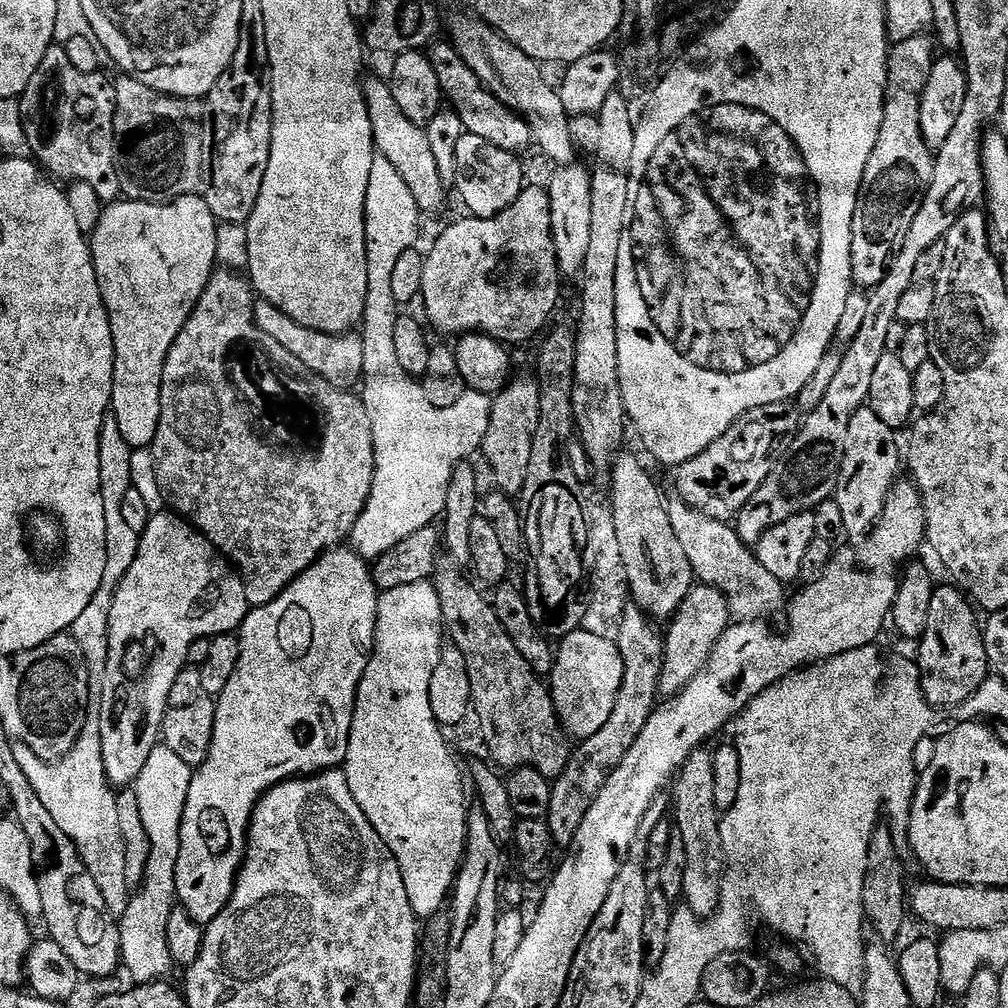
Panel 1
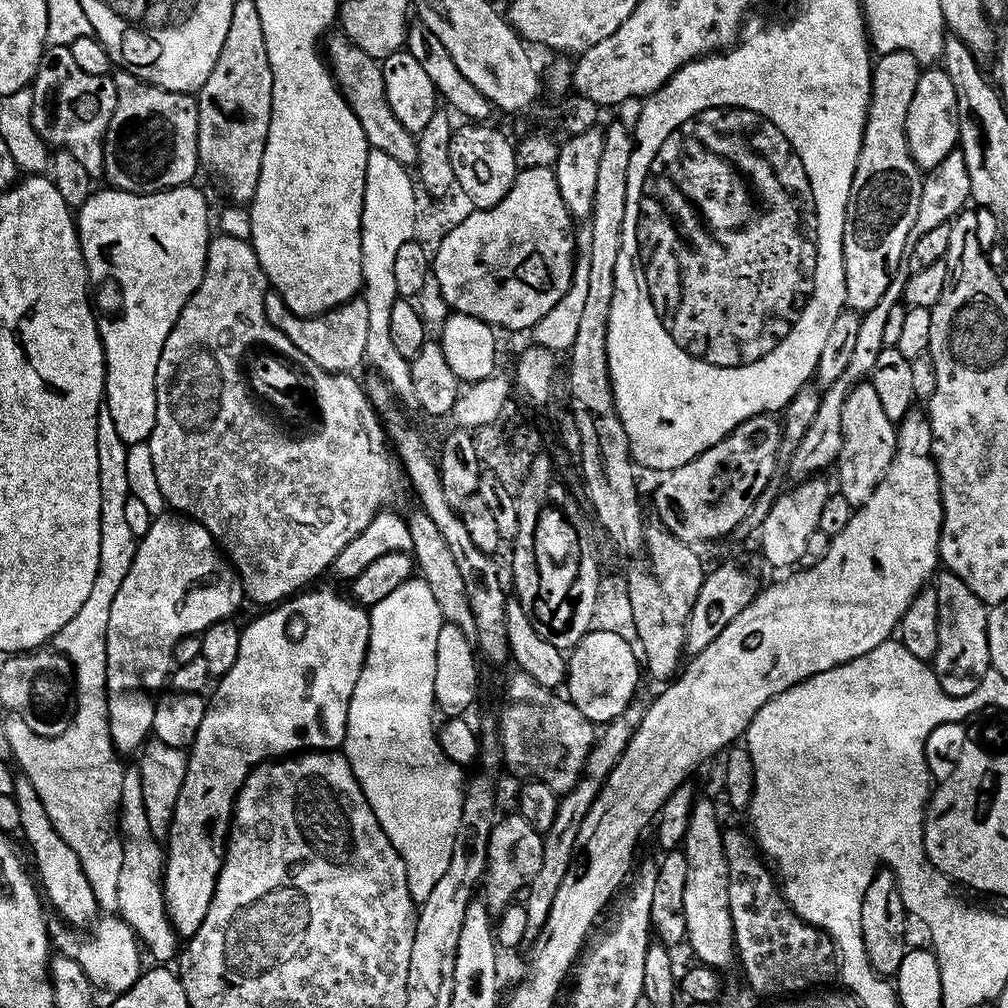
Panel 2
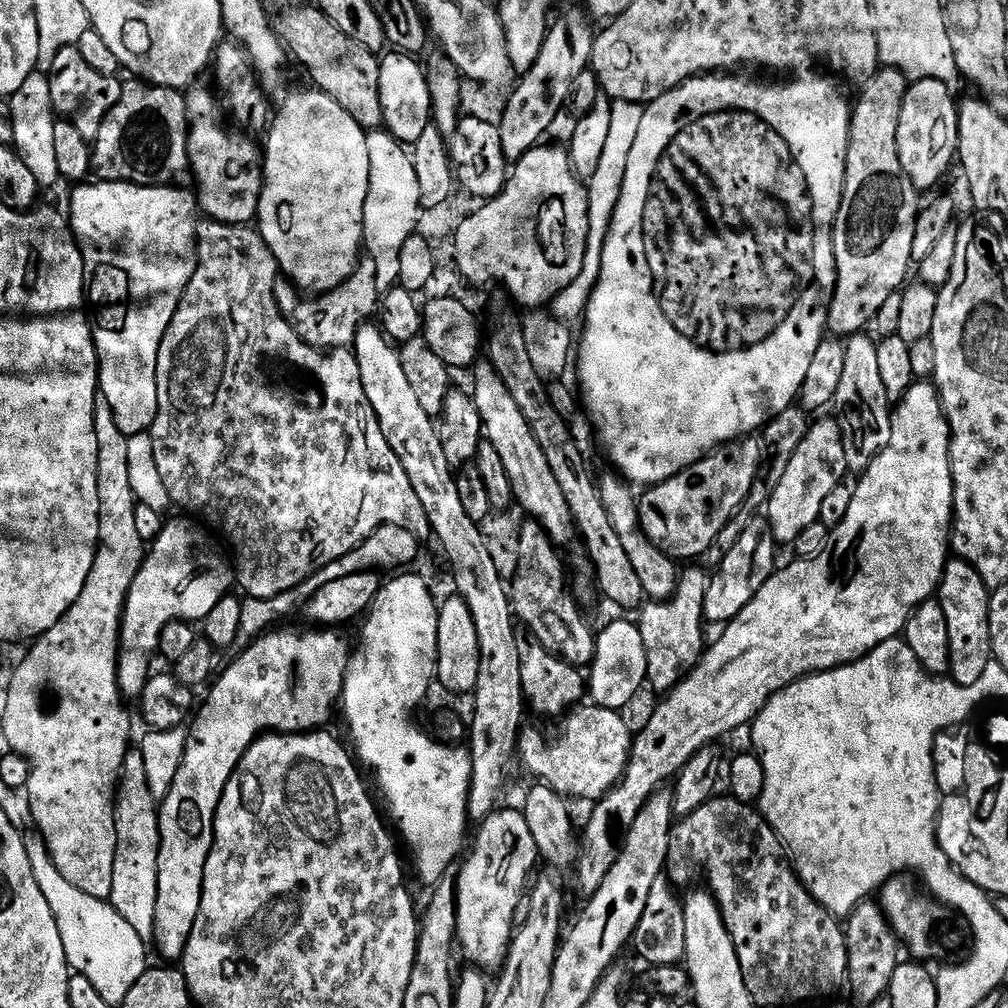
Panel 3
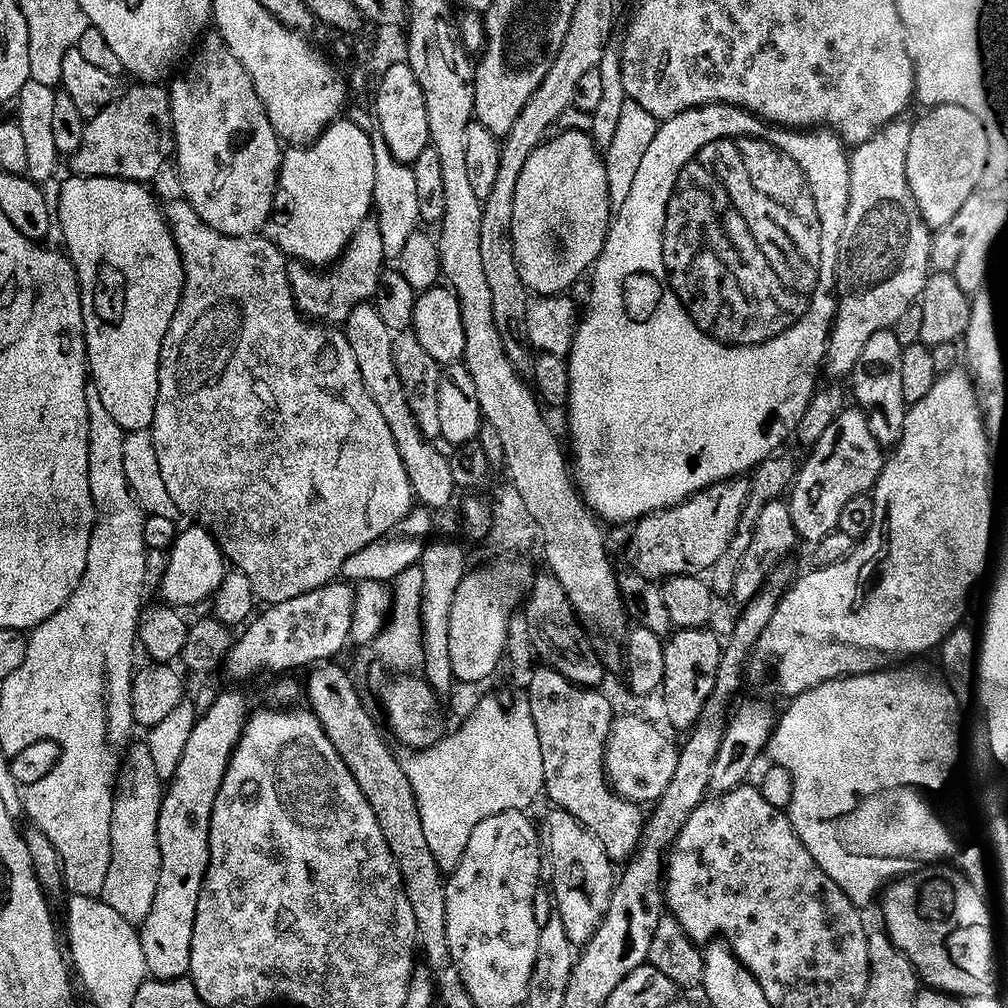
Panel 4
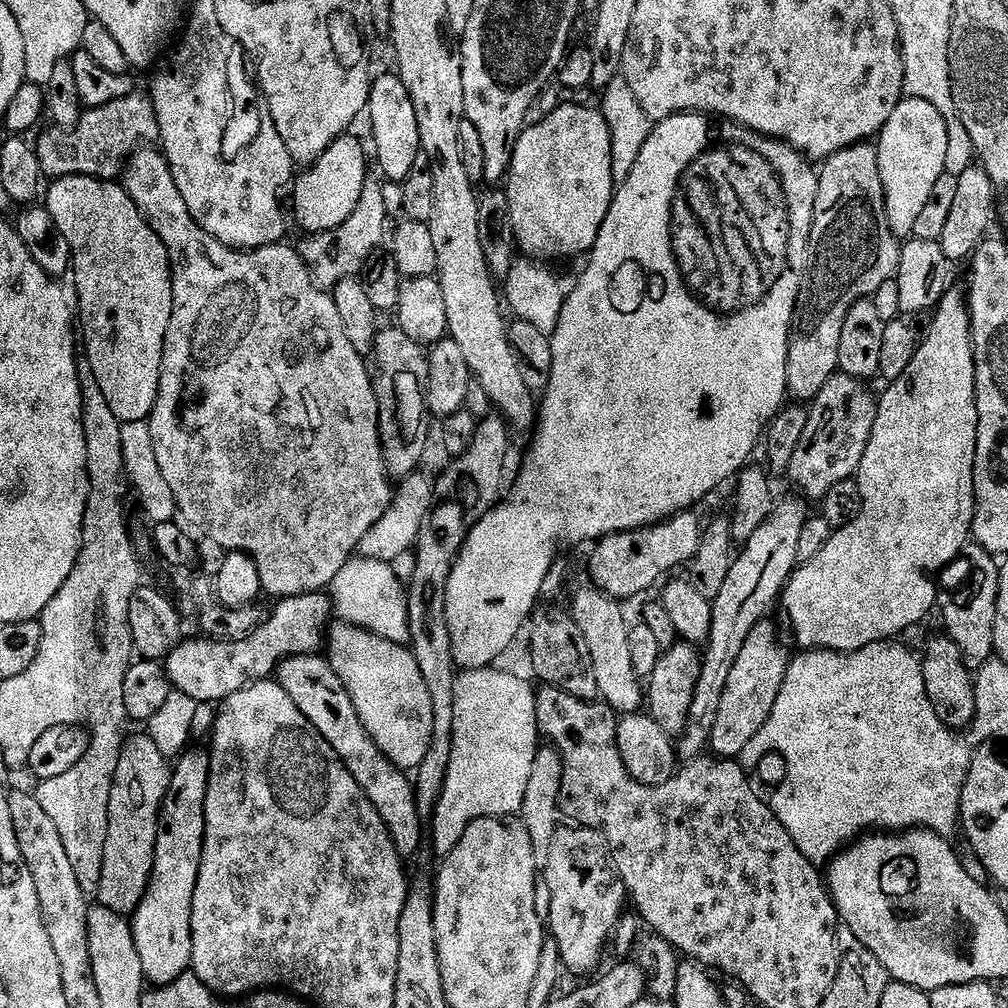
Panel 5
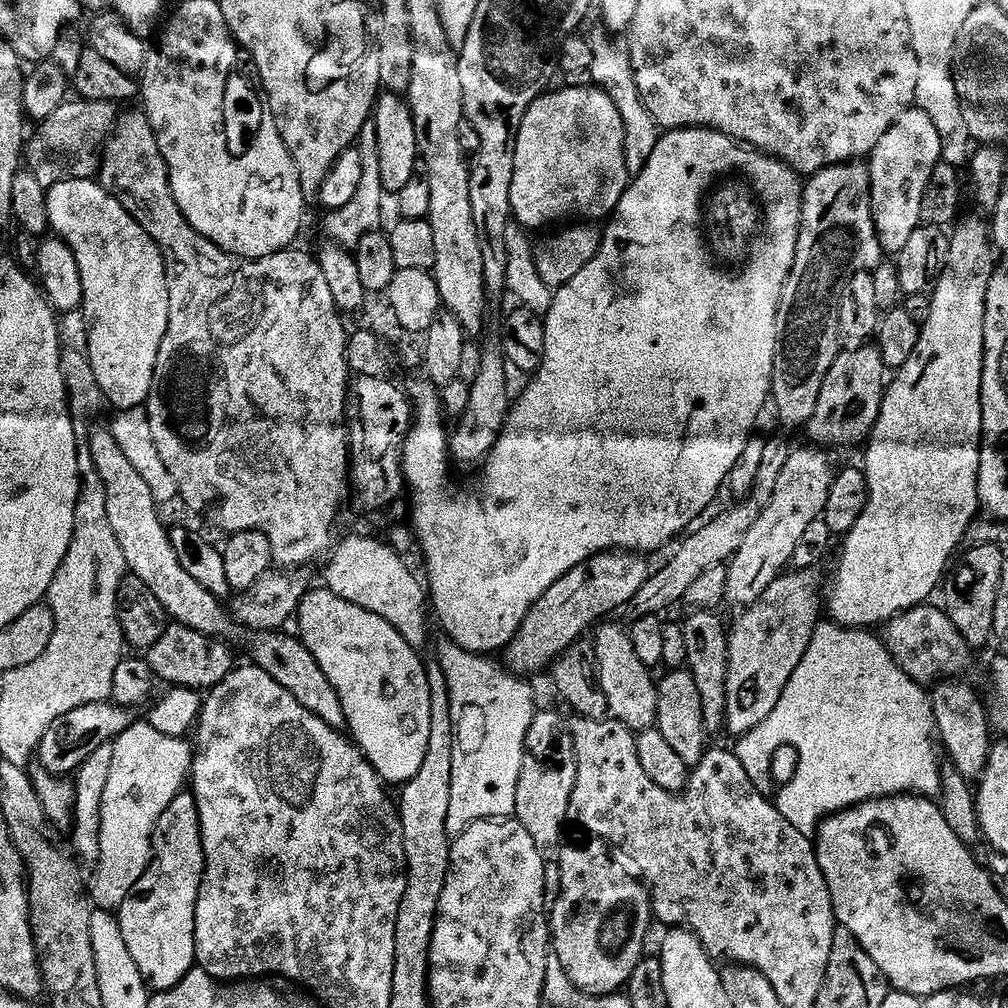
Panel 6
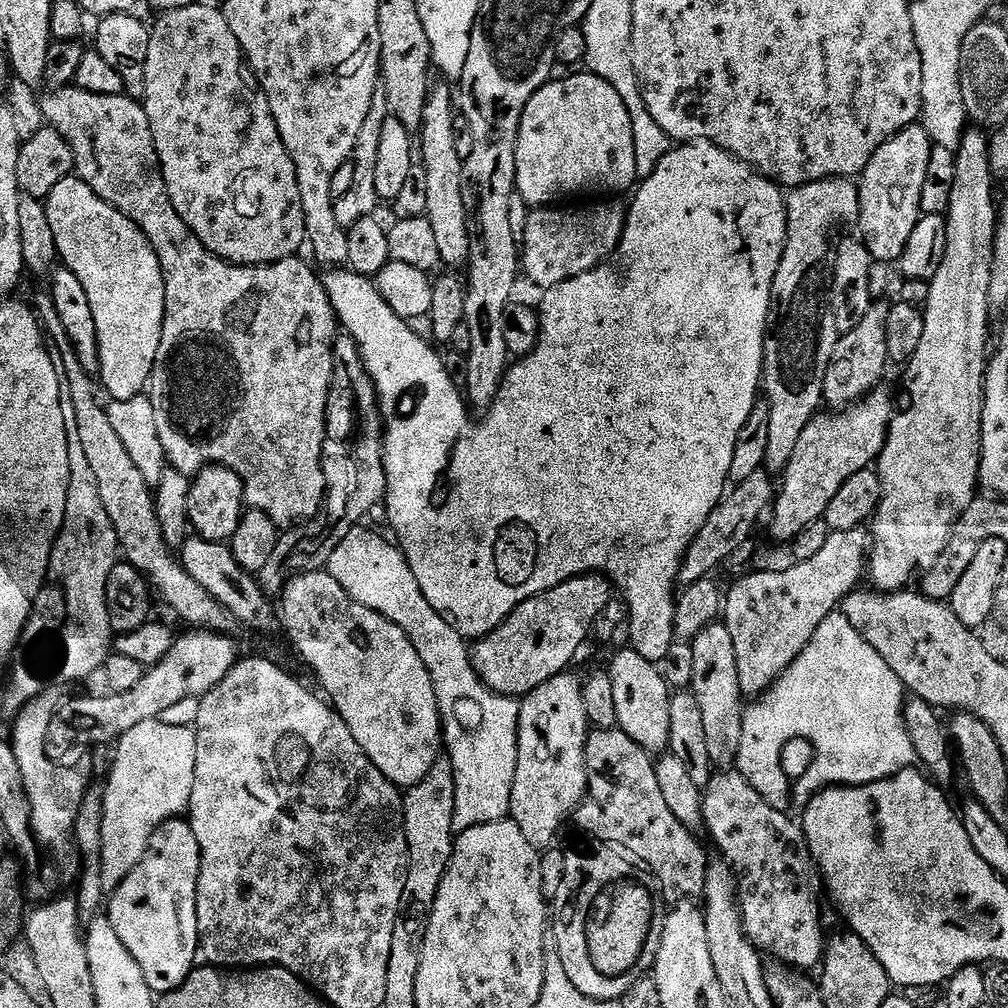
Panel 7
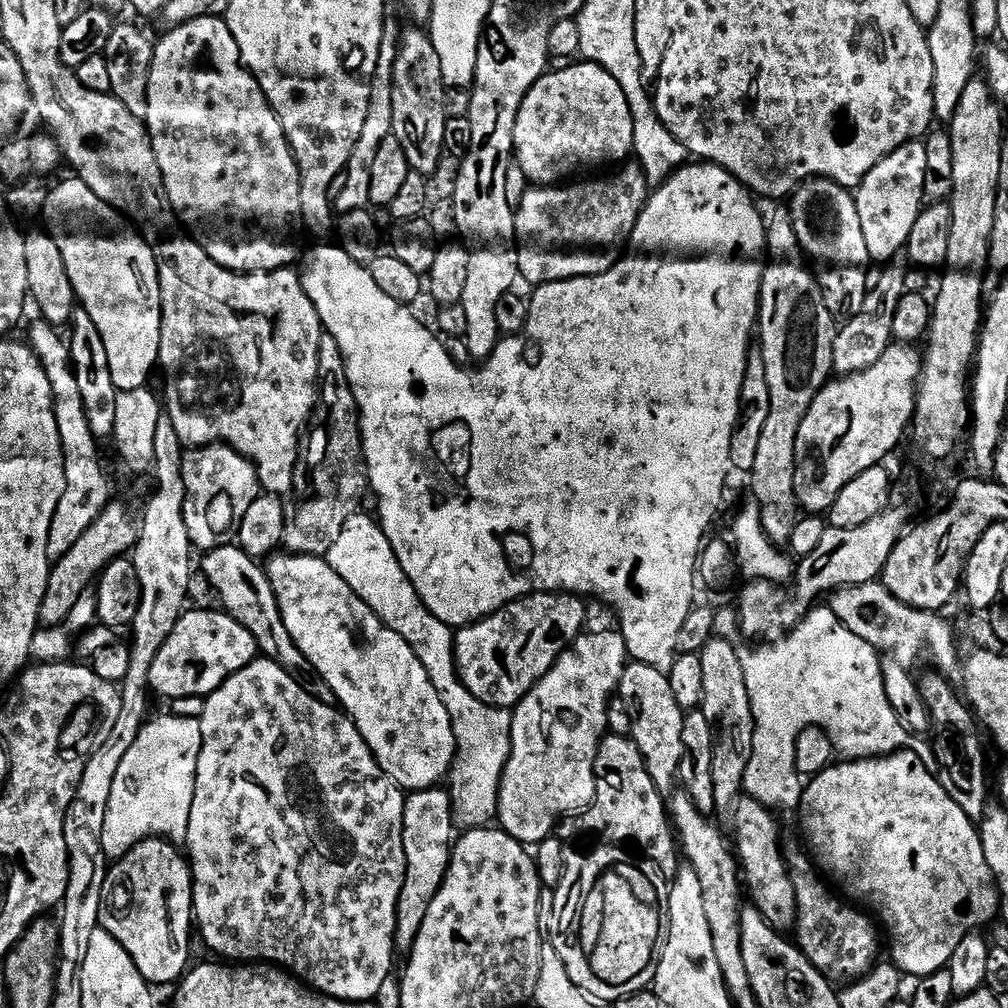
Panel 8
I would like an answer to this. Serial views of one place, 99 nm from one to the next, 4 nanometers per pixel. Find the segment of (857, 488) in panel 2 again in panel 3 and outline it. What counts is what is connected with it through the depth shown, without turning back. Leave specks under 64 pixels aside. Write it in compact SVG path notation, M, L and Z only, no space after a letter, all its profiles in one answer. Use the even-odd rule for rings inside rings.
M857 334L847 341L842 383L838 386L838 394L834 401L834 408L840 411L838 423L844 436L846 466L852 474L863 474L868 469L870 462L874 462L886 442L890 442L892 429L893 409L890 407L886 386L882 383L882 374L878 367L877 341L869 336Z

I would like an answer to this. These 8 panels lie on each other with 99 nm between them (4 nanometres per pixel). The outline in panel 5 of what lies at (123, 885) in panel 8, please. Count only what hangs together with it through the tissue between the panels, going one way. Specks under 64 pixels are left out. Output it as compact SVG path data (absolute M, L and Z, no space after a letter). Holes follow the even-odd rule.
M195 746L189 747L175 761L170 786L166 790L166 798L160 807L152 877L142 902L130 920L133 942L141 959L145 981L152 986L174 982L192 966L192 903L194 902L194 892L198 886L202 846L206 834L206 794L210 782L211 765L211 755L205 749L203 752L202 749L195 748Z

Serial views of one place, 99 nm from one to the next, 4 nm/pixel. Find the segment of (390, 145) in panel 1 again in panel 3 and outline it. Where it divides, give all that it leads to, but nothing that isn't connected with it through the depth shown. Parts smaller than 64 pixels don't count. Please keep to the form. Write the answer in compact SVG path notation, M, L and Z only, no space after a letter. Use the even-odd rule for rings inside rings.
M316 6L286 9L280 16L280 24L278 20L278 32L287 51L296 55L297 62L316 83L313 85L334 98L334 102L338 102L338 106L342 106L342 110L346 110L346 114L350 114L358 126L365 130L376 130L383 125L382 98L378 86L381 57L377 53L344 34Z

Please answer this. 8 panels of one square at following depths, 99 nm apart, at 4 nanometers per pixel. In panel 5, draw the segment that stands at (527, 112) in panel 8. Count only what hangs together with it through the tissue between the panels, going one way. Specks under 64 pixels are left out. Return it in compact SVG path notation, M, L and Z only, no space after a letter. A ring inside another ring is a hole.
M564 104L549 116L542 117L537 124L529 123L518 138L506 177L508 219L519 251L537 262L568 260L571 256L583 257L591 253L598 230L602 230L602 222L606 222L617 187L612 177L610 126L599 107Z

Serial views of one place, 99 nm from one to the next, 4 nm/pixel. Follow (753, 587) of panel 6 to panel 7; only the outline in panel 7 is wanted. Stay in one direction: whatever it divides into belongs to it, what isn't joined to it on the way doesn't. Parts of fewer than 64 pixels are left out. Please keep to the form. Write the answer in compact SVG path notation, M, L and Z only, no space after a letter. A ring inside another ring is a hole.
M884 391L869 392L849 408L829 411L829 416L818 414L806 430L802 430L802 438L798 438L798 446L794 446L794 454L790 454L782 473L784 481L781 484L779 481L778 495L774 500L772 536L780 540L776 542L791 542L806 530L806 526L824 519L830 498L838 494L842 482L854 478L854 474L863 468L872 468L879 461L894 415L892 396Z

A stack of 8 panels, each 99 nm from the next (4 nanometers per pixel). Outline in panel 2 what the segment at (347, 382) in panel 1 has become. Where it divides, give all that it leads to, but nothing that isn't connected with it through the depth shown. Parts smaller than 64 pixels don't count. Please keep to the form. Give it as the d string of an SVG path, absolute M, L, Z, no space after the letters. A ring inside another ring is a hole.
M271 290L266 294L264 305L269 322L279 332L286 334L286 338L290 338L290 342L294 342L294 346L302 350L310 362L314 362L314 366L322 366L322 370L339 376L359 373L359 368L365 367L370 342L370 306L366 306L362 298L351 300L325 316L311 318L293 314L279 294Z

